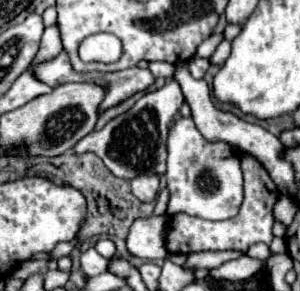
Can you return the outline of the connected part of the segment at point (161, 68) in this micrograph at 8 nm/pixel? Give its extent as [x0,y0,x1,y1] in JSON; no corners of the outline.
[150,61,174,79]

